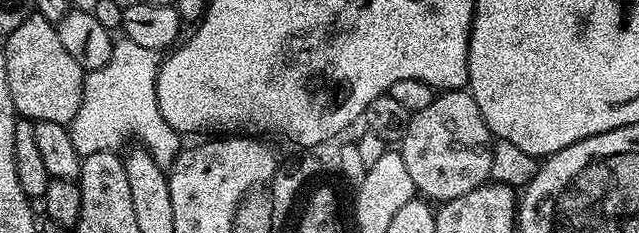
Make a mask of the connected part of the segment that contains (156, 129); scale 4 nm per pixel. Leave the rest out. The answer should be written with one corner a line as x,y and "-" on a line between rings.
121,39
114,44
111,59
107,59
103,67
86,72
79,111
68,125
75,151
79,151
82,157
104,149
117,151
128,137
134,137
137,140
134,142
144,146
155,163
162,167
173,164
183,148
183,137
166,123
159,111
157,68
161,62
158,50

